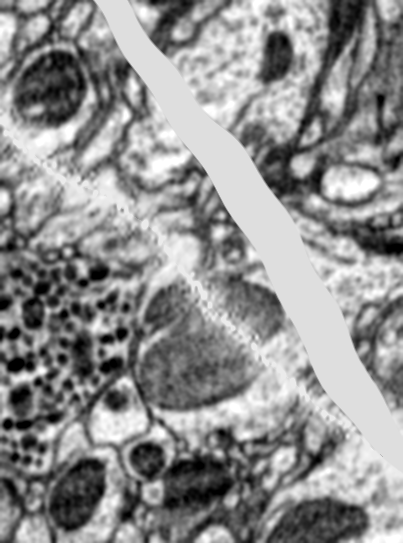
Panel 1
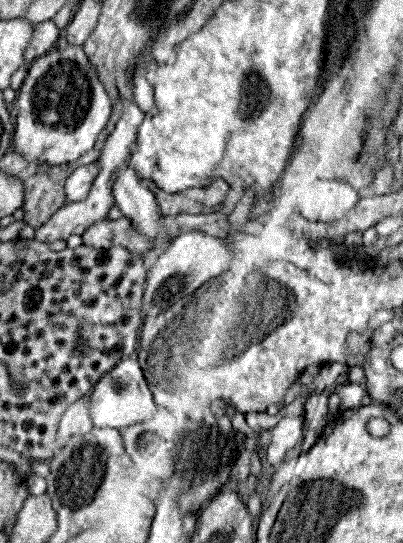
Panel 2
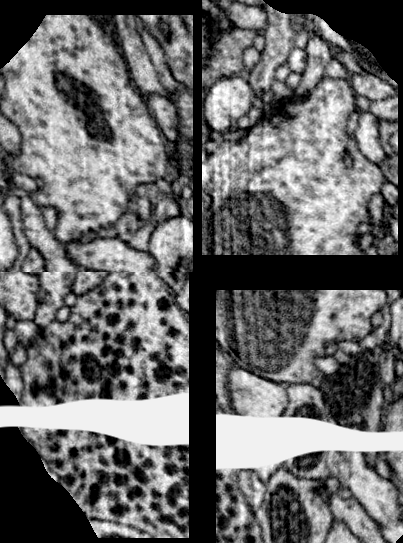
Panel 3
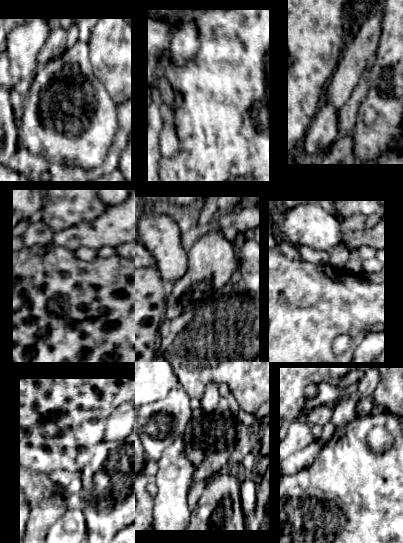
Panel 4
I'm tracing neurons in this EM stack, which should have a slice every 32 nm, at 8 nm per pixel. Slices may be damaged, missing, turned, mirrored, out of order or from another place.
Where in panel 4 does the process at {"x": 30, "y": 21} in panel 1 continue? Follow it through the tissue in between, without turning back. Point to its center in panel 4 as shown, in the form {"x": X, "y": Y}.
{"x": 56, "y": 45}

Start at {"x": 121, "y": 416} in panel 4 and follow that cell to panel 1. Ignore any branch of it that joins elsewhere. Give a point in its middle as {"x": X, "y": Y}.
{"x": 74, "y": 440}

